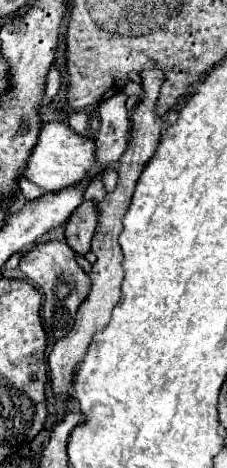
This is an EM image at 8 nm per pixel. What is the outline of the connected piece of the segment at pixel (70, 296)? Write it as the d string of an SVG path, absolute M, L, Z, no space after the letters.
M48 240L48 242L36 244L28 252L22 252L18 268L34 282L36 288L40 288L40 292L44 292L42 318L46 320L48 328L52 330L52 336L56 340L60 340L72 328L76 310L88 296L88 290L90 290L88 274L74 260L72 248L68 248L66 242L58 242L58 240Z

